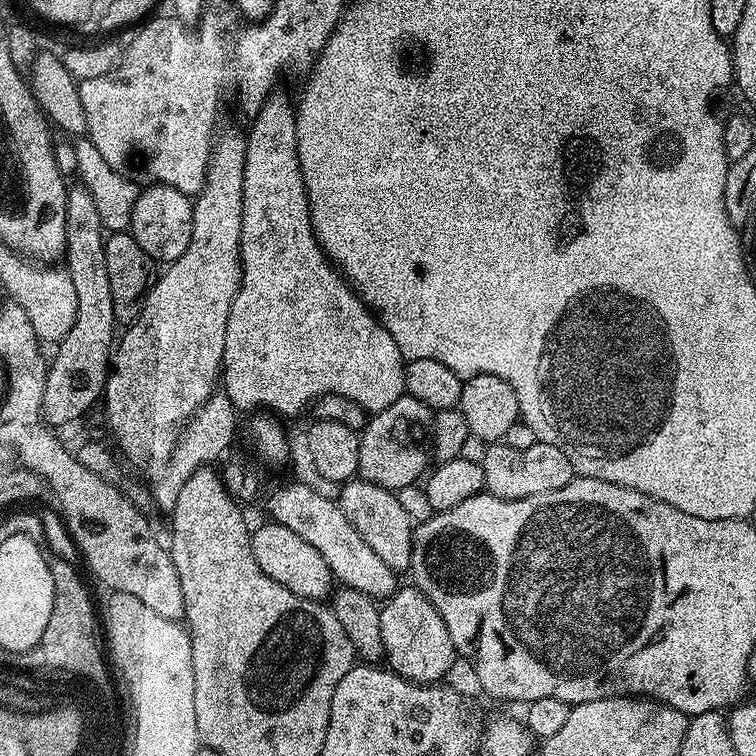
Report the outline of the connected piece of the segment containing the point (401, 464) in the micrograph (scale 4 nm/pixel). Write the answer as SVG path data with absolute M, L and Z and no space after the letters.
M407 394L400 396L398 402L394 402L386 410L375 413L359 433L359 479L393 490L416 484L419 476L421 475L421 479L430 468L428 456L430 457L433 417L433 409Z

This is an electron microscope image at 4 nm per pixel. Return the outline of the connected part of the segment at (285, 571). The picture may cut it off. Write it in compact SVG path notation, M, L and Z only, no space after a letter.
M275 522L267 523L252 532L252 553L260 569L296 596L323 601L334 588L334 577L330 566L326 566L326 558L322 558L306 538L298 538L294 530Z

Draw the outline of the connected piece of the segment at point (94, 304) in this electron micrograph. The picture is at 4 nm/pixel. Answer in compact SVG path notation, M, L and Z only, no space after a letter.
M82 186L75 187L68 191L66 244L62 260L66 262L64 271L74 287L77 309L74 326L66 338L59 341L56 356L47 367L40 411L46 418L58 416L62 424L80 420L101 399L116 338L113 299L110 298L109 276L103 262L103 228L90 194Z

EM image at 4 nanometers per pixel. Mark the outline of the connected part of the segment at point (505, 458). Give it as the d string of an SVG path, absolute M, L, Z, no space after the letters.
M503 442L487 445L484 457L479 457L479 464L484 471L484 488L493 496L504 500L530 498L550 490L558 490L574 479L570 458L558 446L536 443L530 450L514 450L514 446Z

